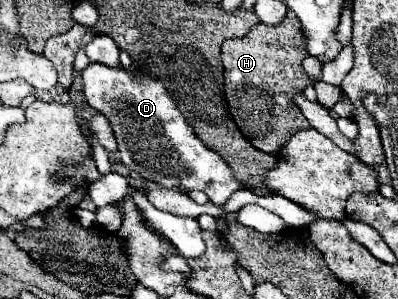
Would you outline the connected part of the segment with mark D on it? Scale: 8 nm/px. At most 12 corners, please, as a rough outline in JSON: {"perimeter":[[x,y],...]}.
{"perimeter":[[89,64],[121,162],[223,206],[243,188],[159,80]]}

